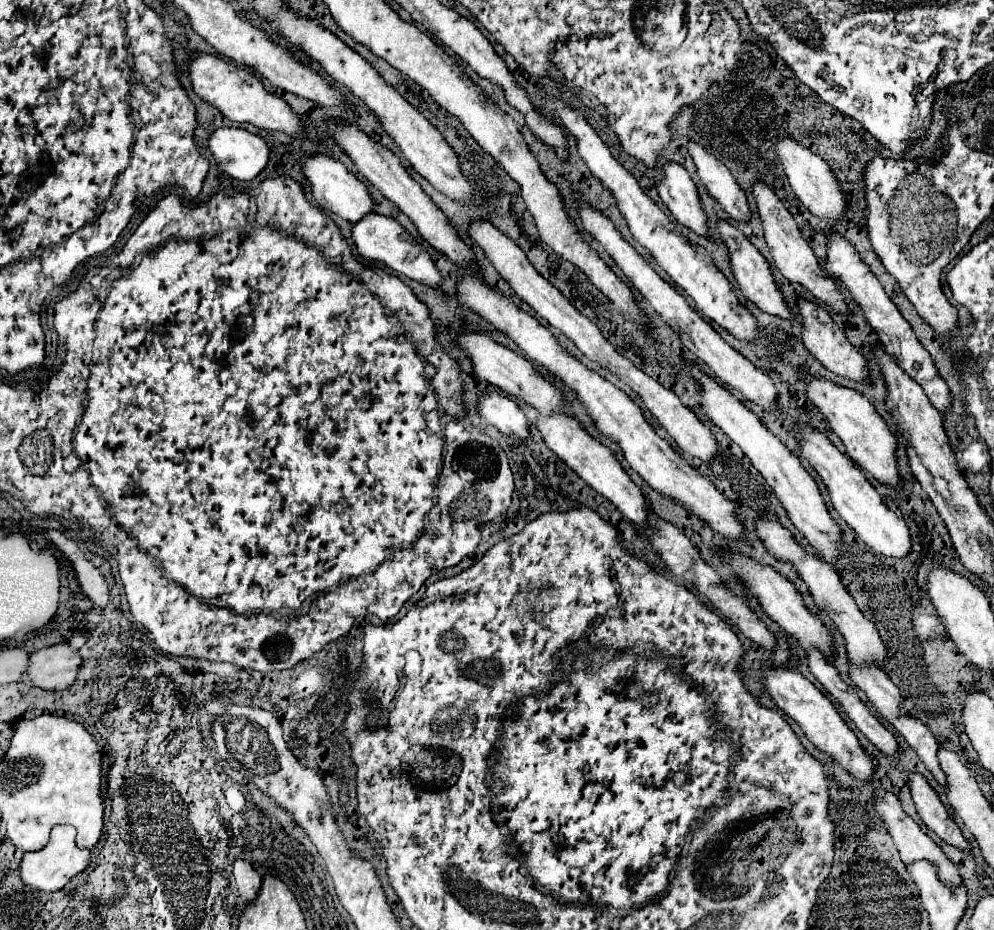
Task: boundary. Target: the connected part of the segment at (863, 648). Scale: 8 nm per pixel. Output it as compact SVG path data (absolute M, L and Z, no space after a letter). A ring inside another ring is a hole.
M756 519L756 521L754 521L754 527L756 527L756 533L758 533L760 541L764 543L766 551L768 551L772 557L776 557L778 561L790 563L790 565L798 571L798 575L800 575L800 579L806 583L806 587L808 587L808 591L810 591L810 595L812 595L812 599L814 599L814 603L816 603L816 607L818 607L820 611L824 611L826 617L828 617L830 621L834 621L836 629L842 633L842 637L844 637L844 641L846 641L848 657L850 657L852 661L858 661L858 663L872 663L872 661L876 661L876 663L882 665L882 661L884 661L884 657L886 657L886 647L882 645L882 639L878 637L878 631L876 631L874 623L870 623L870 621L860 613L860 609L856 607L854 599L850 597L850 593L848 593L846 587L842 585L842 581L840 581L836 569L834 569L832 565L820 561L820 557L816 557L814 553L808 553L808 551L792 537L792 533L790 533L784 525L780 525L778 521Z

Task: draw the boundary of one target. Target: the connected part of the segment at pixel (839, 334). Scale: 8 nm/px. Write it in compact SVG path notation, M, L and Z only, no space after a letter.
M798 297L796 305L798 305L800 319L802 319L802 343L804 343L804 347L832 373L854 379L854 381L868 381L866 359L848 343L848 339L844 337L844 331L832 321L828 311L822 309L820 305L816 305L814 301L804 299L804 297Z

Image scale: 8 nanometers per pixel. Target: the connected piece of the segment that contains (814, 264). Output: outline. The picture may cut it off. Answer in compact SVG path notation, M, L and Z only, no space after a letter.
M754 181L752 183L752 195L754 195L754 201L756 201L756 207L758 207L758 215L760 215L760 223L762 223L762 229L764 229L764 239L770 247L770 253L772 253L772 259L774 259L774 265L780 269L780 273L792 281L792 283L800 283L804 289L808 289L816 299L828 303L834 311L840 311L844 313L846 311L846 305L842 301L842 293L838 291L838 285L836 281L820 269L818 265L818 259L814 257L810 245L806 243L806 239L802 237L802 233L798 231L796 223L794 223L794 217L790 215L790 211L782 205L782 201L778 199L778 195L774 193L774 189L770 185L766 185L764 181Z

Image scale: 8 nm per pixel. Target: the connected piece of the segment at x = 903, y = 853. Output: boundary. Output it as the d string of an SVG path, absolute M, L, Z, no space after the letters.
M888 791L876 793L876 797L874 797L874 811L876 811L876 815L880 815L880 819L884 821L884 825L888 827L888 833L892 835L892 841L896 843L896 847L898 847L898 851L900 851L900 859L902 859L904 863L912 863L912 861L918 861L918 859L930 859L932 863L938 865L938 869L940 869L940 879L942 879L946 885L952 887L952 885L960 885L960 883L962 883L956 865L954 865L952 861L948 861L946 855L942 853L942 849L902 811L900 801L898 801L898 797L896 797L894 793L888 793Z

